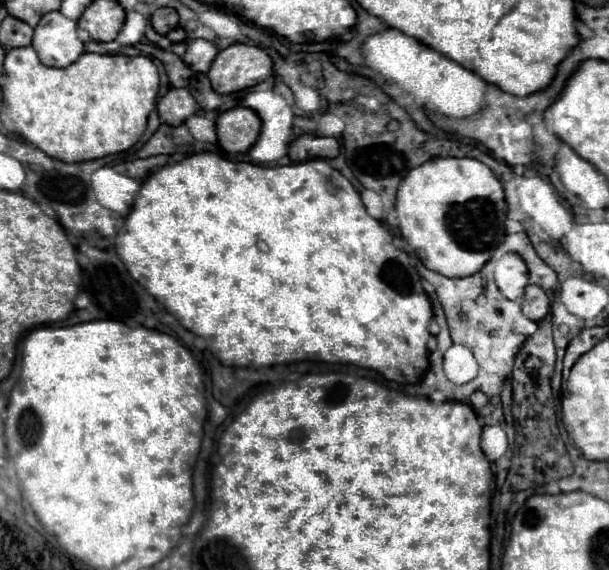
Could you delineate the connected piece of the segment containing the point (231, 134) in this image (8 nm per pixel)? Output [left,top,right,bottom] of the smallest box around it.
[216,108,260,154]

